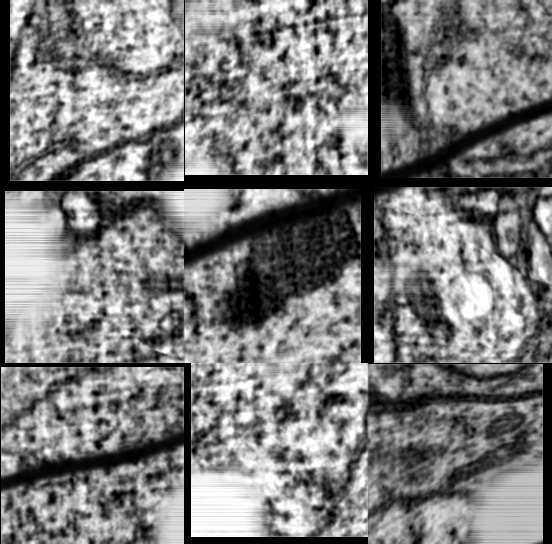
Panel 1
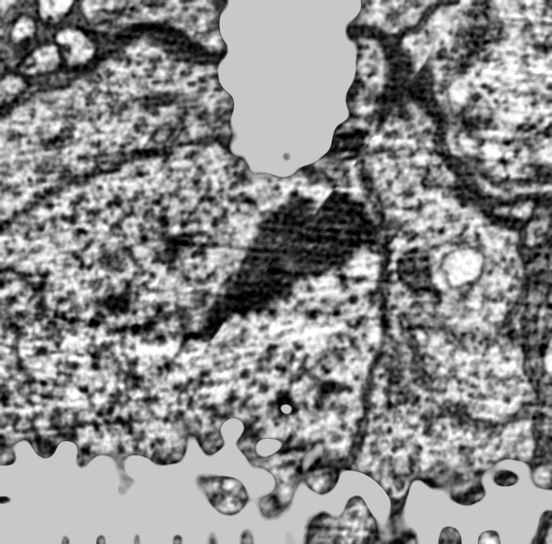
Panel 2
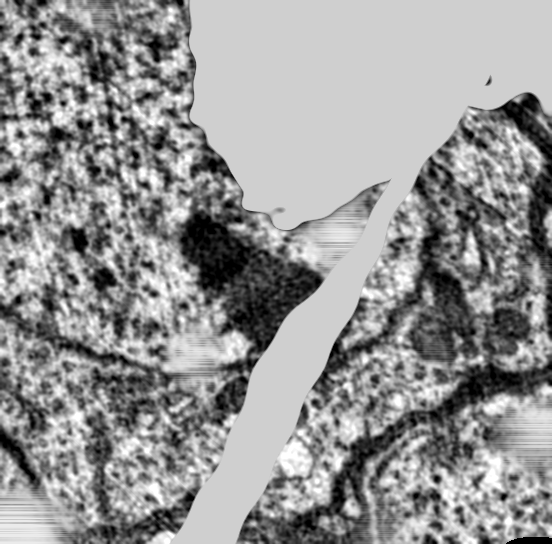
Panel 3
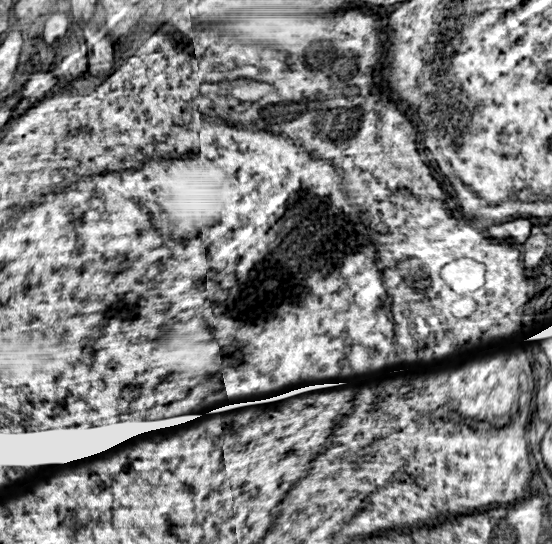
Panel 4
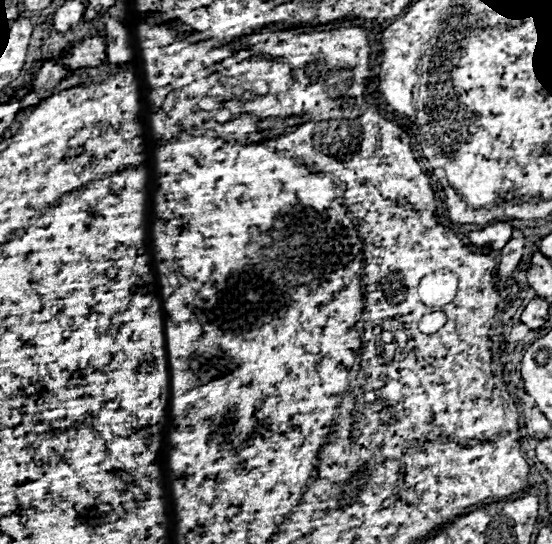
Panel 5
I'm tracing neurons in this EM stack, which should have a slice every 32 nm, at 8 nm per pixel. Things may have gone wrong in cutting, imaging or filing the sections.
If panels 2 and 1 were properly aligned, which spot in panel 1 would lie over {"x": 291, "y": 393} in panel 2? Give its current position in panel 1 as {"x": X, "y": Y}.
{"x": 294, "y": 400}

